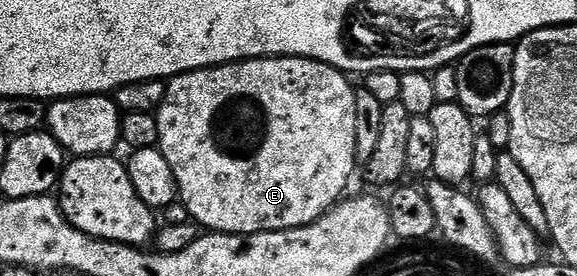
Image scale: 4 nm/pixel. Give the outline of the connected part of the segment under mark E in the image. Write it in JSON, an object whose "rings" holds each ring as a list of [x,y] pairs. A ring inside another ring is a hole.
{"rings":[[[263,56],[256,60],[236,60],[234,64],[216,64],[214,68],[200,68],[194,72],[184,72],[183,74],[172,77],[166,83],[165,97],[160,108],[155,113],[157,125],[159,126],[157,147],[160,148],[163,158],[167,158],[167,163],[171,166],[171,174],[175,174],[177,195],[180,203],[187,206],[190,221],[209,232],[226,232],[227,234],[246,236],[247,234],[255,234],[256,232],[278,232],[279,230],[287,230],[288,228],[302,228],[325,215],[334,204],[338,203],[346,195],[345,187],[348,186],[349,179],[353,176],[353,168],[356,169],[358,167],[357,155],[355,154],[355,98],[357,97],[357,92],[349,80],[352,79],[346,73],[340,72],[338,68],[332,68],[329,64],[324,64],[318,60],[309,60],[305,56]]]}

